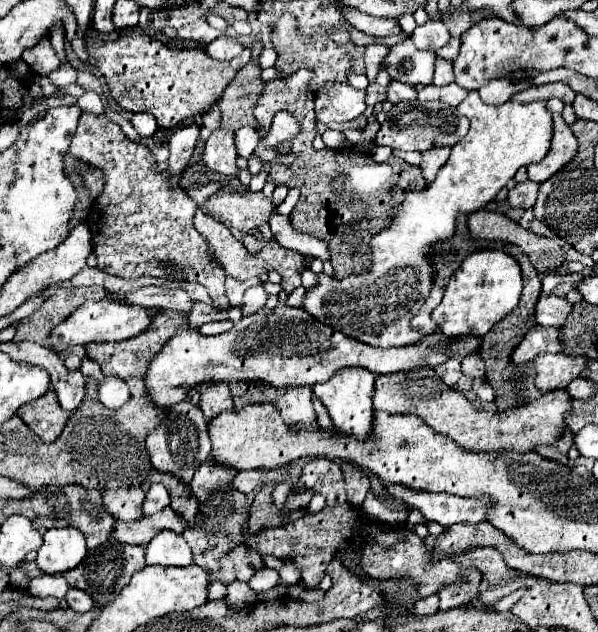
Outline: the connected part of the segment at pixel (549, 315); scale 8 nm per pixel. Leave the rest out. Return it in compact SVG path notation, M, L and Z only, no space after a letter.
M540 292L540 298L536 302L536 310L530 316L530 320L540 326L556 326L558 328L564 324L570 310L572 310L572 304L568 300L558 298L552 292L548 296L544 292Z

